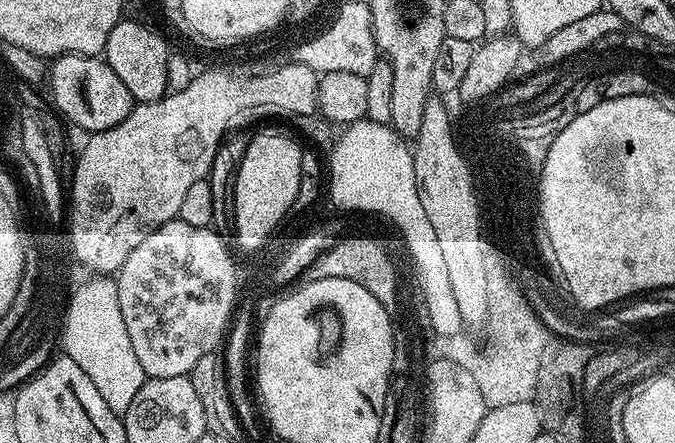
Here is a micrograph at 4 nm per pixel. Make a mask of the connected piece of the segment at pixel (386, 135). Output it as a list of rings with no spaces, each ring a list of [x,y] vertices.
[[[370,119],[356,120],[339,133],[330,152],[332,161],[327,162],[326,172],[332,181],[327,181],[326,192],[340,208],[349,208],[352,212],[377,212],[380,216],[389,216],[402,234],[408,235],[409,244],[416,253],[423,277],[418,288],[424,291],[424,312],[428,315],[428,324],[435,335],[458,334],[464,328],[453,287],[450,286],[449,272],[445,258],[438,246],[437,235],[426,218],[418,198],[418,186],[415,184],[413,149],[388,124],[379,124]]]

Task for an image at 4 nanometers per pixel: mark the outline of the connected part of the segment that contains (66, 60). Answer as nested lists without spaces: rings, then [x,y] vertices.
[[[57,56],[51,61],[50,71],[46,76],[47,87],[52,87],[51,103],[55,111],[69,125],[77,124],[91,134],[110,130],[110,126],[118,126],[126,114],[134,106],[130,90],[114,70],[110,70],[108,61],[100,56]]]

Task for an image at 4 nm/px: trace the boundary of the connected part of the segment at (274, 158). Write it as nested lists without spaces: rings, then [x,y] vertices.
[[[260,132],[249,142],[240,160],[240,169],[234,172],[234,240],[240,243],[242,251],[258,251],[267,242],[268,235],[283,222],[284,215],[292,212],[292,204],[298,194],[304,151],[294,137],[283,136],[280,132]]]

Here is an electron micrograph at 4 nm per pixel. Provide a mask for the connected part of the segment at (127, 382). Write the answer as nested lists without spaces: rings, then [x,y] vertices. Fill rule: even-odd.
[[[109,282],[90,283],[83,292],[75,295],[70,307],[72,313],[65,323],[62,335],[63,355],[78,362],[86,378],[90,378],[98,394],[102,394],[106,406],[122,414],[128,409],[130,402],[134,402],[134,394],[142,390],[146,377],[142,365],[134,355],[130,334],[126,334],[126,322],[122,322],[122,309],[118,306],[118,286]]]

